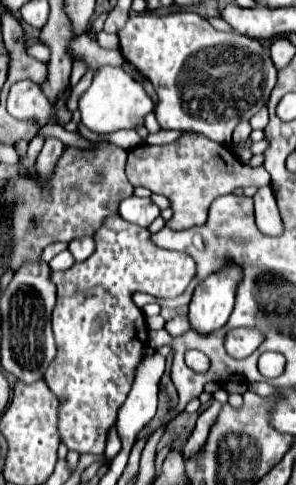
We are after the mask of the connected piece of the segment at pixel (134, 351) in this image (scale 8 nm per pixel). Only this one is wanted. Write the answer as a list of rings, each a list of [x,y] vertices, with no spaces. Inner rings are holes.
[[[120,214],[108,216],[94,234],[94,254],[64,272],[52,272],[52,282],[58,288],[58,300],[52,312],[52,330],[58,352],[48,366],[44,380],[60,402],[60,438],[68,450],[76,450],[78,454],[104,454],[108,432],[116,424],[118,408],[124,404],[132,388],[134,374],[144,360],[144,348],[148,346],[148,326],[144,314],[140,314],[140,308],[132,302],[132,294],[140,291],[159,298],[180,296],[196,276],[196,262],[192,256],[176,250],[164,250],[156,246],[150,236],[152,234],[146,228],[122,220]]]

